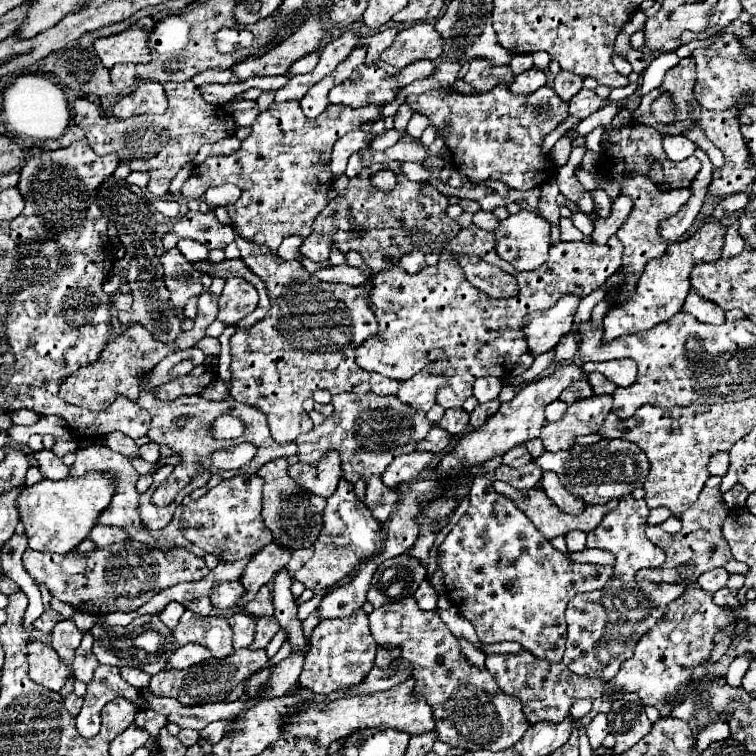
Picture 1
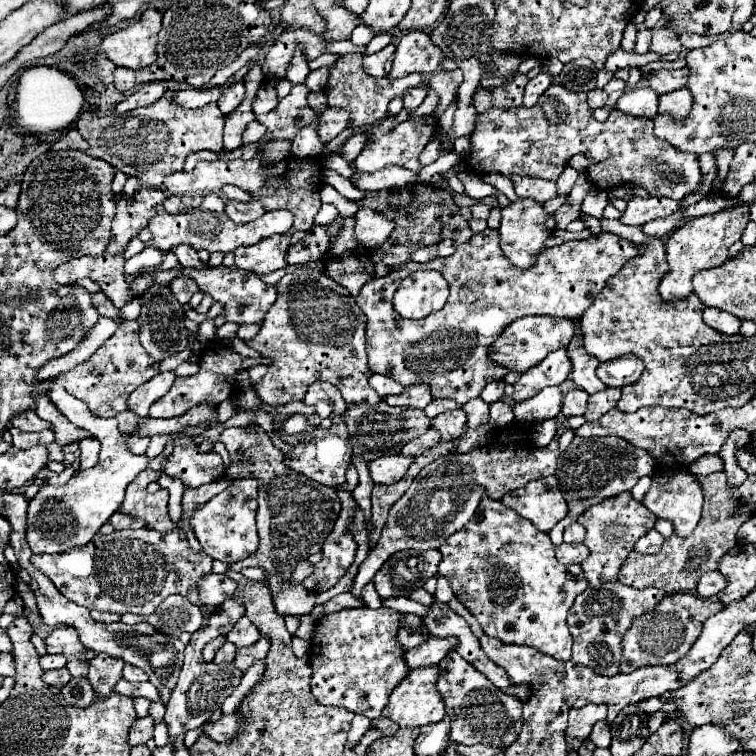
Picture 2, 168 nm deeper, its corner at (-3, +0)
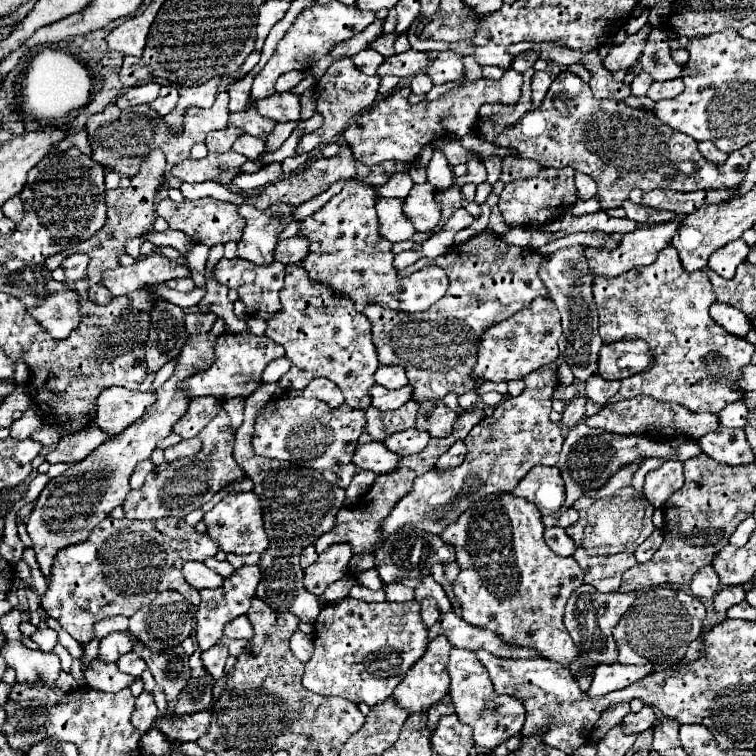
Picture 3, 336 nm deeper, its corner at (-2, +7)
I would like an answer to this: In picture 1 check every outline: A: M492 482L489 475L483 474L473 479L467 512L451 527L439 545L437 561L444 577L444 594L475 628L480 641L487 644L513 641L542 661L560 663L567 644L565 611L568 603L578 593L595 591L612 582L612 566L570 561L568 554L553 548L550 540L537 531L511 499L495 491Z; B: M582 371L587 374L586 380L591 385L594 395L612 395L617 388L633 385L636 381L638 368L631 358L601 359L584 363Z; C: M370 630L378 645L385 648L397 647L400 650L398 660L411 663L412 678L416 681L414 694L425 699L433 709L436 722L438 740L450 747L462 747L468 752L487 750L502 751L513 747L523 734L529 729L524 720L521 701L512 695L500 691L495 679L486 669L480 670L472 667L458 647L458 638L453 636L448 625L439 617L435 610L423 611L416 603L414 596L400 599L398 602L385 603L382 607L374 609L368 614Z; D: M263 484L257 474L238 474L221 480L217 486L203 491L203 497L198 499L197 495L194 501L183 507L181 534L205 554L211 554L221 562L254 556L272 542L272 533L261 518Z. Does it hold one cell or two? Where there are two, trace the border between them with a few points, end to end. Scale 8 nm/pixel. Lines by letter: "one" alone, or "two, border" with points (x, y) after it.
A: one
B: two, border (588, 374), (594, 371), (599, 372), (617, 387)
C: one
D: one

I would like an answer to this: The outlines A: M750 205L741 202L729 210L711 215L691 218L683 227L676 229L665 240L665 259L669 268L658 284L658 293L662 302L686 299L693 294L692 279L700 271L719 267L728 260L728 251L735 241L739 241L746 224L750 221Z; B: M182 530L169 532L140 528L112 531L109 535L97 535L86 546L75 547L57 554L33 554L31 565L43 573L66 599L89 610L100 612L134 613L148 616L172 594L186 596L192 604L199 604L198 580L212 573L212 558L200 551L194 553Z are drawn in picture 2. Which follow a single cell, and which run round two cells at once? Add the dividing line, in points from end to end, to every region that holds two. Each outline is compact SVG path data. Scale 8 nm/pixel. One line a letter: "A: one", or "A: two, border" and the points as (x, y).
A: one
B: one

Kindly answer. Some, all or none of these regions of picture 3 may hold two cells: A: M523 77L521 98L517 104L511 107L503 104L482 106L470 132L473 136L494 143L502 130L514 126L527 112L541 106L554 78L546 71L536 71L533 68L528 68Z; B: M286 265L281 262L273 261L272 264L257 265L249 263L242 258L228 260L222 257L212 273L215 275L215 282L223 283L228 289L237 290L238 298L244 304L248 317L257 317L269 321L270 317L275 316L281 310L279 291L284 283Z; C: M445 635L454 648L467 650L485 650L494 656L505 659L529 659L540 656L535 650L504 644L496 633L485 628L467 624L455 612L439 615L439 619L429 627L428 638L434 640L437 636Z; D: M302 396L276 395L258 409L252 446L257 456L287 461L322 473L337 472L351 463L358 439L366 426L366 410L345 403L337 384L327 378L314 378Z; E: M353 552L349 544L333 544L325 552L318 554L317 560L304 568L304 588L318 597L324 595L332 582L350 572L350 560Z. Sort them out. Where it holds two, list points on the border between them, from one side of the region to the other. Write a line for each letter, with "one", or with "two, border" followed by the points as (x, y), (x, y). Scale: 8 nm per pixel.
A: two, border (536, 71), (531, 78), (530, 84), (531, 101), (534, 107)
B: one
C: one
D: two, border (302, 396), (318, 398), (331, 407), (337, 407), (344, 403)
E: one

